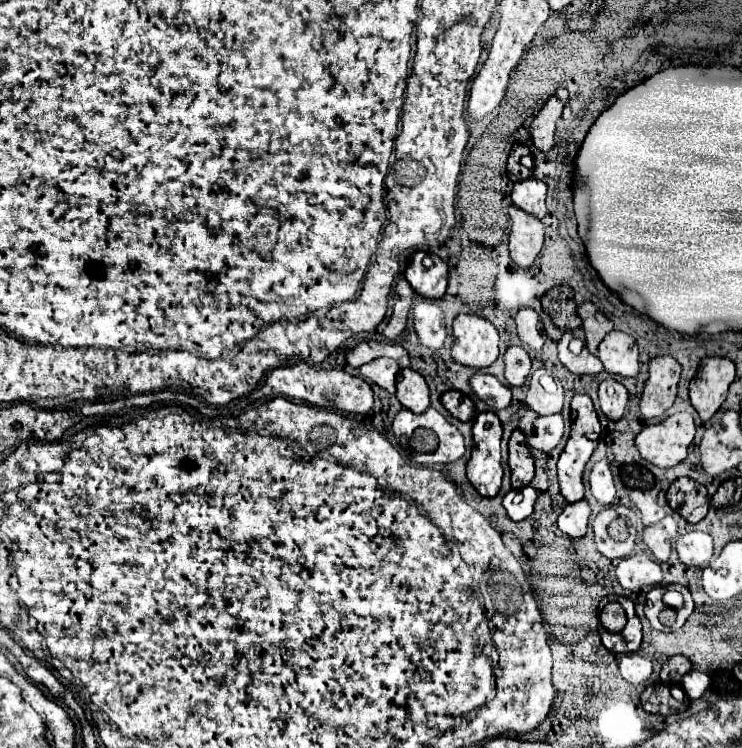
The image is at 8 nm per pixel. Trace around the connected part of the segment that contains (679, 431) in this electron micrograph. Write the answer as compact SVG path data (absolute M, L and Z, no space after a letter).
M677 412L659 424L643 428L641 434L637 434L635 444L647 462L659 468L671 468L685 460L695 432L697 426L693 416Z

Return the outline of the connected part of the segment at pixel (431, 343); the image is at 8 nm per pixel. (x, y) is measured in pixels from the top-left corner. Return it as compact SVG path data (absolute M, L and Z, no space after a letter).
M419 302L413 308L413 312L415 312L415 332L421 344L433 350L441 348L447 336L441 308L431 302Z

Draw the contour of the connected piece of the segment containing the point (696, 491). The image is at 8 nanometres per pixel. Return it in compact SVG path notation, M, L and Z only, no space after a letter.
M677 478L667 490L667 502L691 524L703 520L709 510L707 488L691 478Z

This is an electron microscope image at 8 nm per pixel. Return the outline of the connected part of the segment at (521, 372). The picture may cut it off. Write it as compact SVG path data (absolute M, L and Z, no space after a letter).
M509 346L505 352L505 378L511 386L523 386L531 370L529 352L523 346Z

